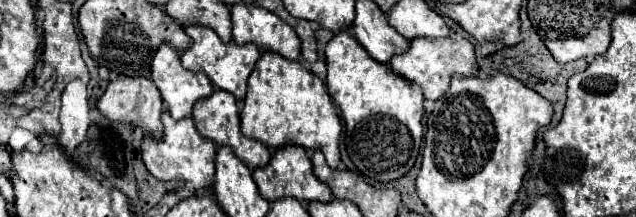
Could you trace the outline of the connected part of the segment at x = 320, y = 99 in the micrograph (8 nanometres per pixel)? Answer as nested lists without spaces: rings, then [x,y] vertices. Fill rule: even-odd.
[[[273,51],[261,53],[249,77],[247,95],[241,107],[241,131],[267,143],[271,149],[287,143],[305,149],[321,149],[329,167],[337,167],[341,119],[323,79],[303,67],[303,63],[285,59]]]

